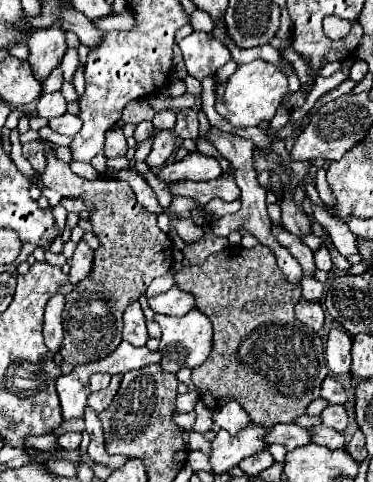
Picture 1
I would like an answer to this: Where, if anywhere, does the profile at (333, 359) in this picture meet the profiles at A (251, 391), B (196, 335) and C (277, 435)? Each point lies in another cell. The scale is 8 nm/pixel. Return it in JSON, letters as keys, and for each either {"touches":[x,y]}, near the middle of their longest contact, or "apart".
{"A":{"touches":[325,358]},"B":"apart","C":"apart"}

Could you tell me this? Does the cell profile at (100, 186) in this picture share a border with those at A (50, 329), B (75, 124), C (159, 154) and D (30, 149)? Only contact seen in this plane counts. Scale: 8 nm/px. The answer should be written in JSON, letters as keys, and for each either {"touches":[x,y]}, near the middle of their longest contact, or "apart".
{"A":{"touches":[62,323]},"B":"apart","C":"apart","D":{"touches":[46,162]}}

